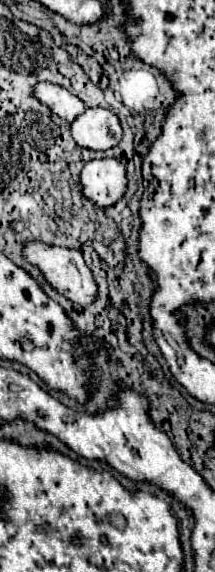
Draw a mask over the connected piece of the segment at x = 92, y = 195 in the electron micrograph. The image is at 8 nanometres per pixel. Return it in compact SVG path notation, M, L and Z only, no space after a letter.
M115 158L89 160L79 174L83 196L97 206L113 206L127 186L125 168Z

